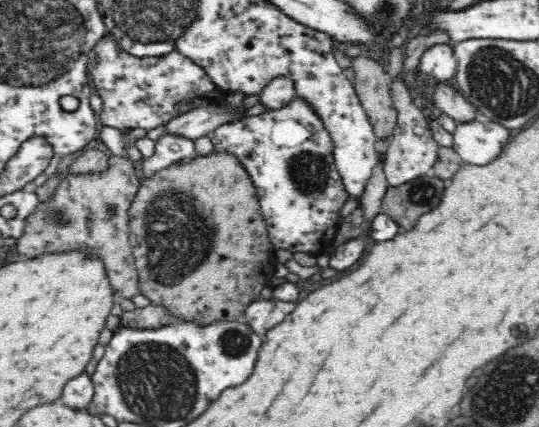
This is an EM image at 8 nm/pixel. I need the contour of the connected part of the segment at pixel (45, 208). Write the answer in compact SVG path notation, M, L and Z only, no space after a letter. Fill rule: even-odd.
M112 154L106 169L101 172L69 173L57 184L49 201L41 202L37 210L27 216L23 234L16 242L17 252L29 259L69 250L86 252L102 260L115 297L131 299L139 295L139 273L134 263L128 227L128 210L140 185L133 163L129 157ZM109 206L115 208L114 214L109 213Z

